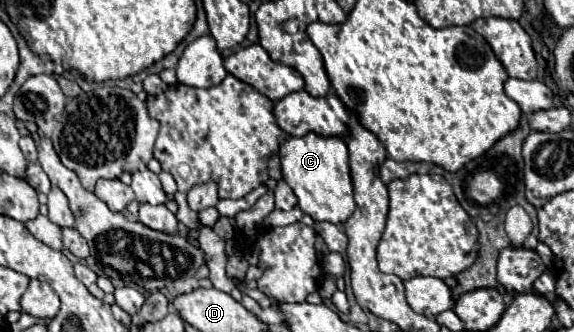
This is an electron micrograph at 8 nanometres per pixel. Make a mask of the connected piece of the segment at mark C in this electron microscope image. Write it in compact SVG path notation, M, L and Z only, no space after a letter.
M307 134L301 138L287 138L279 150L283 180L299 198L301 212L309 214L315 222L331 222L343 226L355 212L353 182L349 170L349 150L341 138L323 138Z

